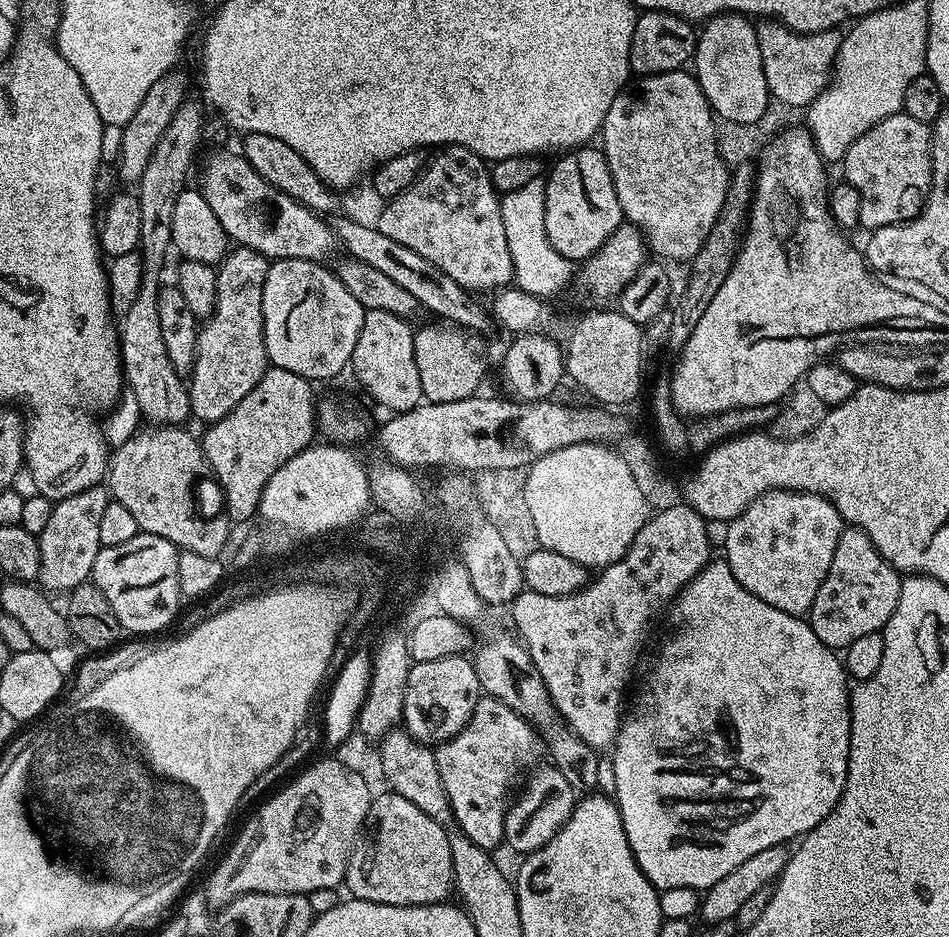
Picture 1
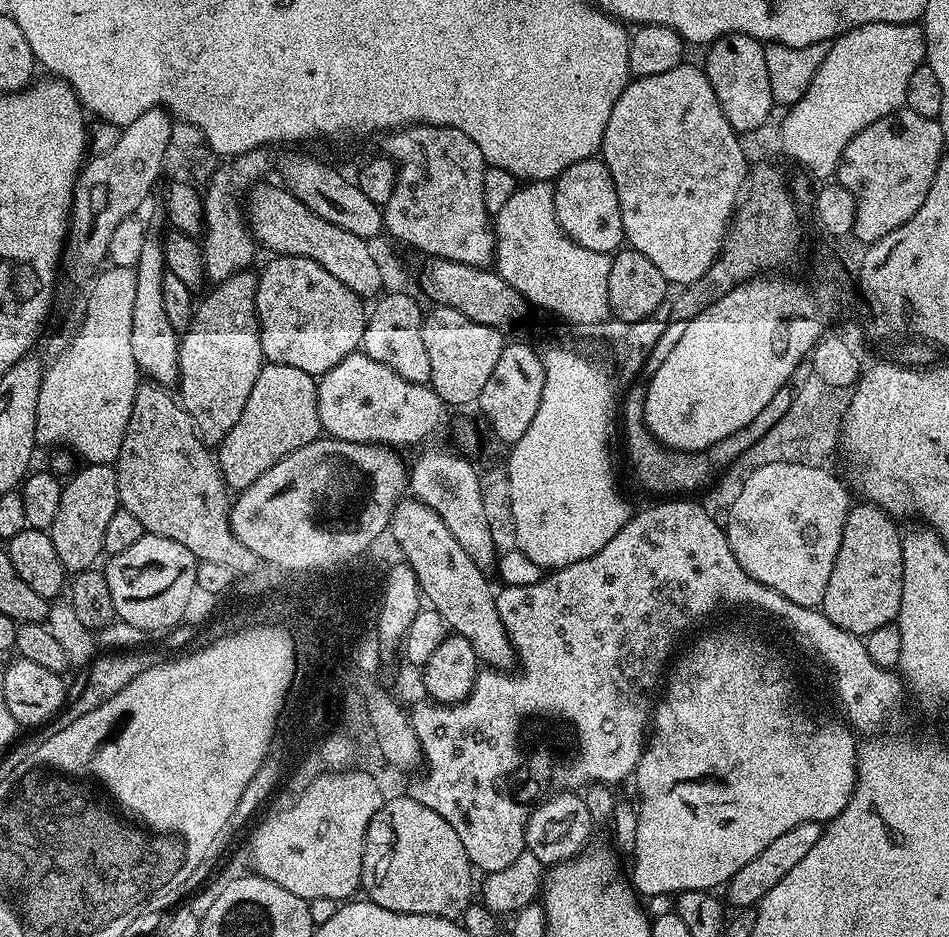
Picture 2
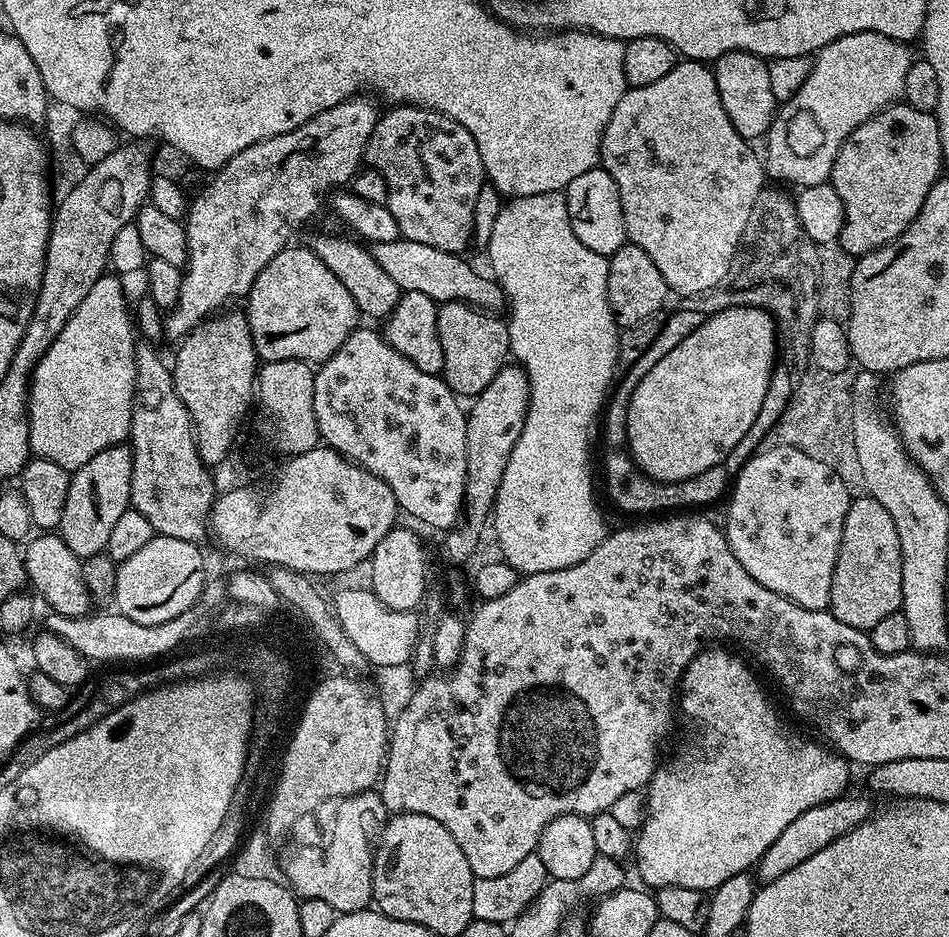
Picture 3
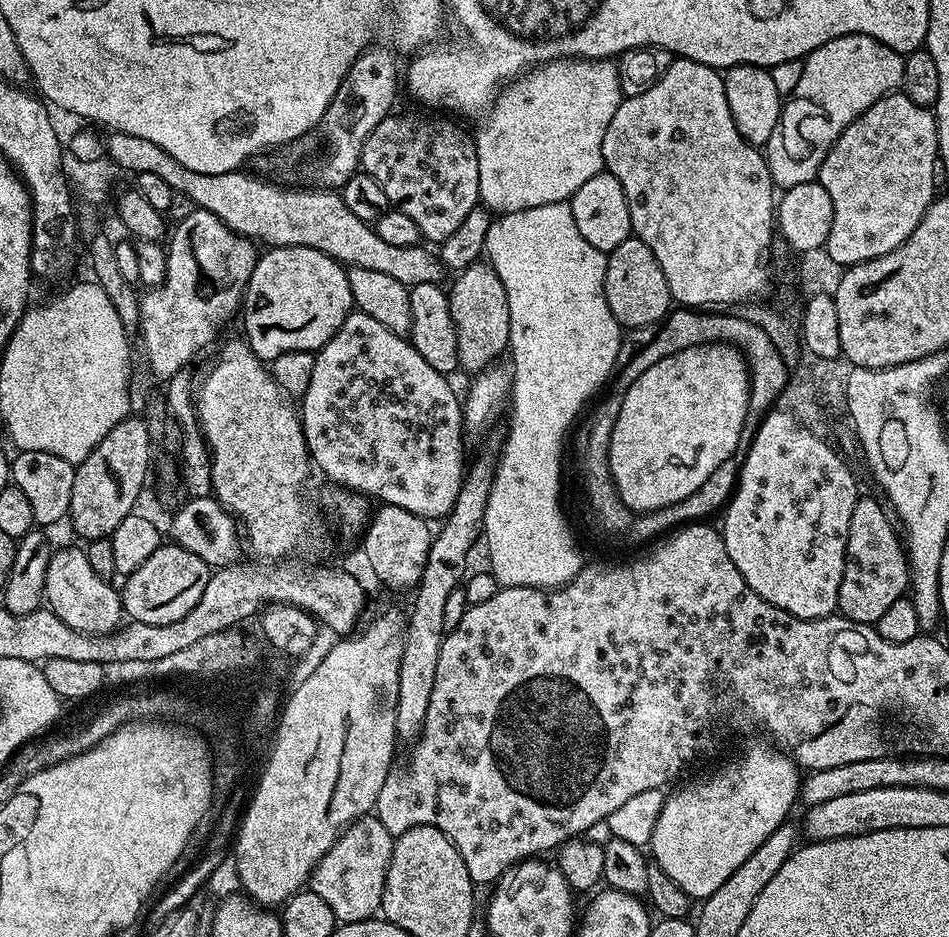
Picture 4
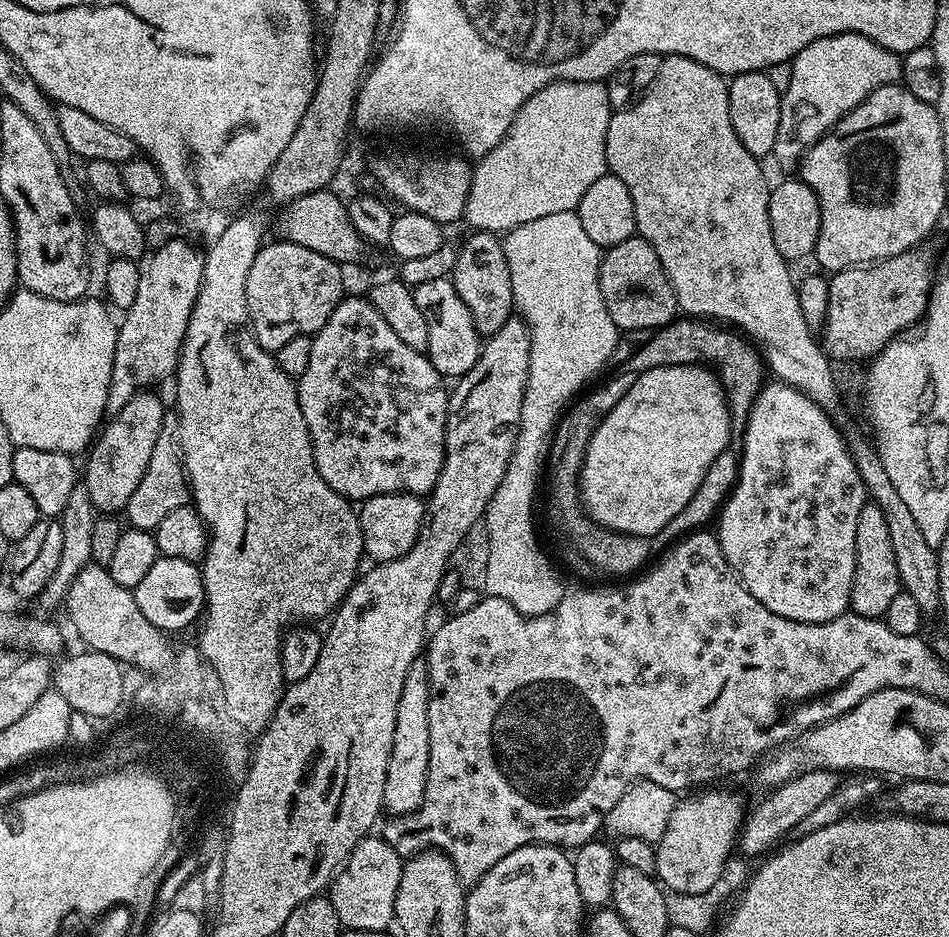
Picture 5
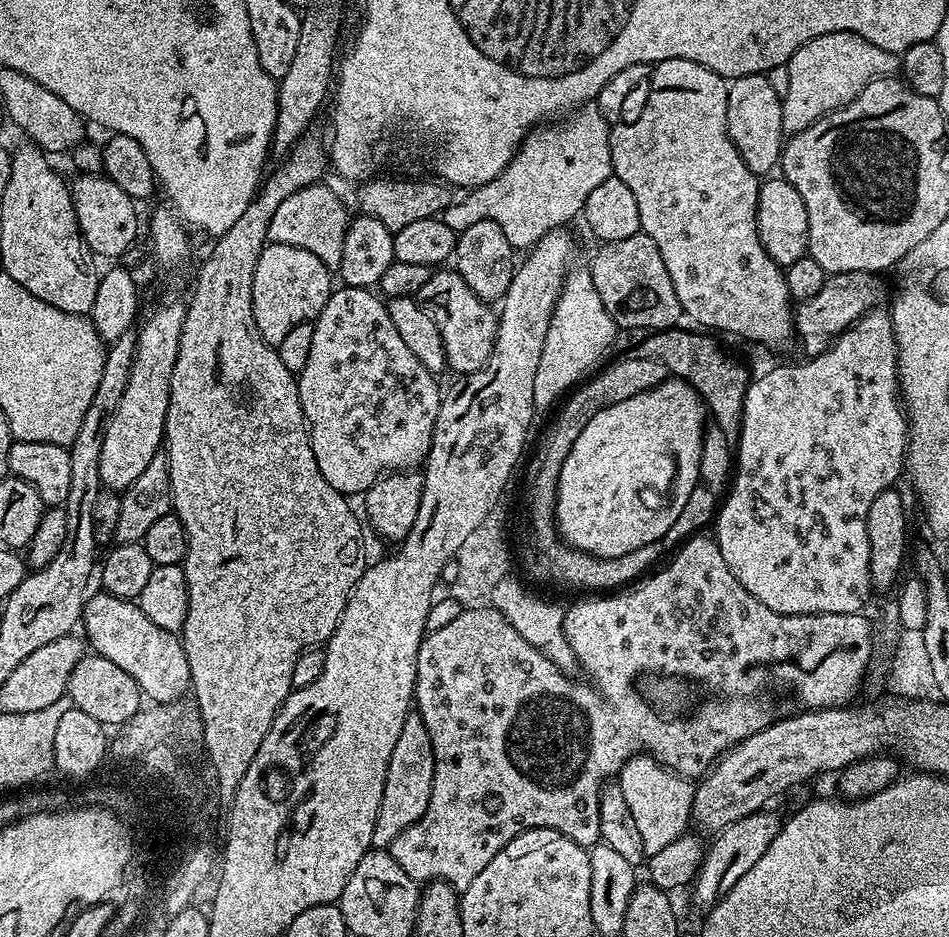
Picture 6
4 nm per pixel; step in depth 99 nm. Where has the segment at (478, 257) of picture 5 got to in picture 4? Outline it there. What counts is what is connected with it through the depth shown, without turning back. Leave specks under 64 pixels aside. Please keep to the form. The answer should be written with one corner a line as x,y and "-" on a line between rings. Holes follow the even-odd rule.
487,262
470,265
453,280
456,281
452,288
447,289
448,309
456,324
460,368
468,374
475,374
489,367
499,352
509,351
510,302
506,302
506,286
502,286
502,278
498,278

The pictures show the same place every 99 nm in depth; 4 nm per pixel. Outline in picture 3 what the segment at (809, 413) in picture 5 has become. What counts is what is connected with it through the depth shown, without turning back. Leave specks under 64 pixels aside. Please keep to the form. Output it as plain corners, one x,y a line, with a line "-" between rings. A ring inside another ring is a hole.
775,447
757,451
734,476
726,523
728,545
734,558
738,558
754,582
766,586
766,590
774,590
774,594
798,606
822,612
828,608
830,582
834,578
834,566
842,542
842,526
846,522
850,497
842,478
826,462
810,457
802,449

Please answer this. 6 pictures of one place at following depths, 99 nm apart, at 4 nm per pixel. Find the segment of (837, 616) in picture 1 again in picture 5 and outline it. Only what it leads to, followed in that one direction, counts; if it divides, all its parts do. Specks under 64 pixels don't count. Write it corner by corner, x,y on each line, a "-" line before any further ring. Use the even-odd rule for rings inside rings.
871,502
862,506
862,514
858,514
858,534
856,535
856,570
854,572
854,586
852,587
851,611
858,616
865,616
871,620
883,618
890,607
894,594
901,592
898,562
894,562
894,545
890,542
890,529
886,522
886,514
881,508

